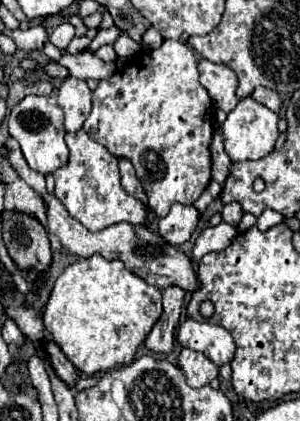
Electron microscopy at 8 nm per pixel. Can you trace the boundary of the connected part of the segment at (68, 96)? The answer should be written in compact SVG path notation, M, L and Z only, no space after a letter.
M68 76L58 88L58 106L64 110L66 130L80 130L90 114L90 90L86 82Z

